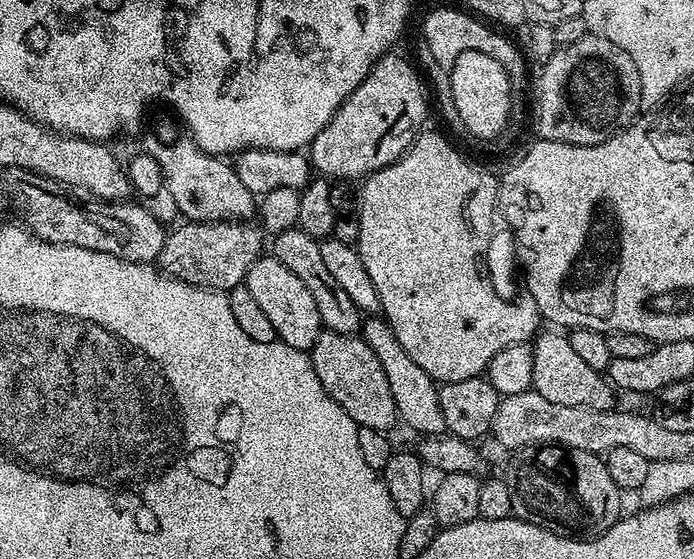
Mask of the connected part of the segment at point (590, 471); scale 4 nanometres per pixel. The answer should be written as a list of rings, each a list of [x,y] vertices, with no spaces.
[[[542,444],[531,448],[521,448],[515,453],[512,469],[506,473],[506,479],[512,491],[512,516],[531,524],[542,526],[556,536],[575,536],[591,538],[600,536],[610,526],[614,526],[622,515],[620,496],[622,489],[610,478],[603,459],[595,452],[564,448],[561,444]]]

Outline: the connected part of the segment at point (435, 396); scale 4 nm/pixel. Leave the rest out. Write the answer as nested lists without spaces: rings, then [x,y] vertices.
[[[372,314],[363,321],[362,338],[374,354],[378,354],[378,362],[382,362],[382,370],[386,370],[386,382],[390,382],[390,394],[394,394],[394,406],[397,417],[404,420],[424,436],[435,436],[445,431],[444,419],[442,418],[442,406],[440,405],[440,389],[437,381],[433,380],[406,350],[394,338],[394,330],[390,330],[387,320],[381,315]]]

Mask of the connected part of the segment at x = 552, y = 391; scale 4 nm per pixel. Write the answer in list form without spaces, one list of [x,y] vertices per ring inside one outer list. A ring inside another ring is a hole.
[[[560,330],[541,331],[532,344],[534,354],[534,378],[532,388],[546,402],[558,402],[558,406],[586,406],[594,410],[609,410],[613,407],[611,383],[594,366],[586,366],[581,356],[573,350],[567,335]]]

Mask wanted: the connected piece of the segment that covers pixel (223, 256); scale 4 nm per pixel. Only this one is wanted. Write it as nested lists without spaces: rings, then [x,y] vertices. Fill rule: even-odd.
[[[222,220],[212,223],[180,223],[172,228],[177,227],[173,232],[171,229],[165,235],[158,267],[165,276],[171,276],[173,280],[181,280],[199,288],[217,290],[236,288],[244,283],[250,266],[254,266],[254,262],[260,259],[266,248],[265,233],[252,222]]]

